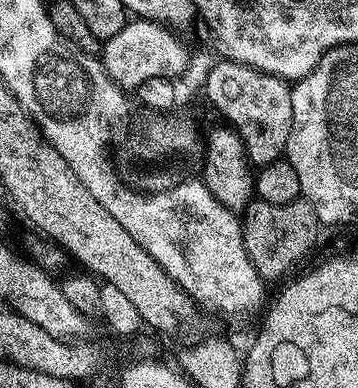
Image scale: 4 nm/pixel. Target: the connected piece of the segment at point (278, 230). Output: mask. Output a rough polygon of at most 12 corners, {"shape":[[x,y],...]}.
{"shape":[[303,197],[253,198],[244,249],[261,279],[308,255],[322,224]]}

